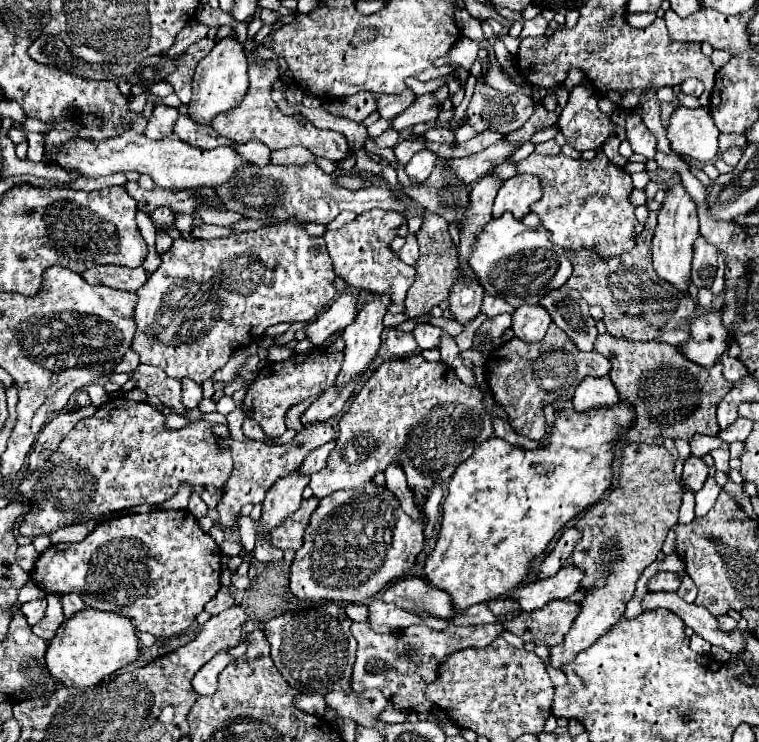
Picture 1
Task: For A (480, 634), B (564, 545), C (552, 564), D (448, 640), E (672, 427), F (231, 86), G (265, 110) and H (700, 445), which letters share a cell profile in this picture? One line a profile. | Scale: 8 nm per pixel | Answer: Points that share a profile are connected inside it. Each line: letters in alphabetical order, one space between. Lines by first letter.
A D
B C
E
F
G
H

